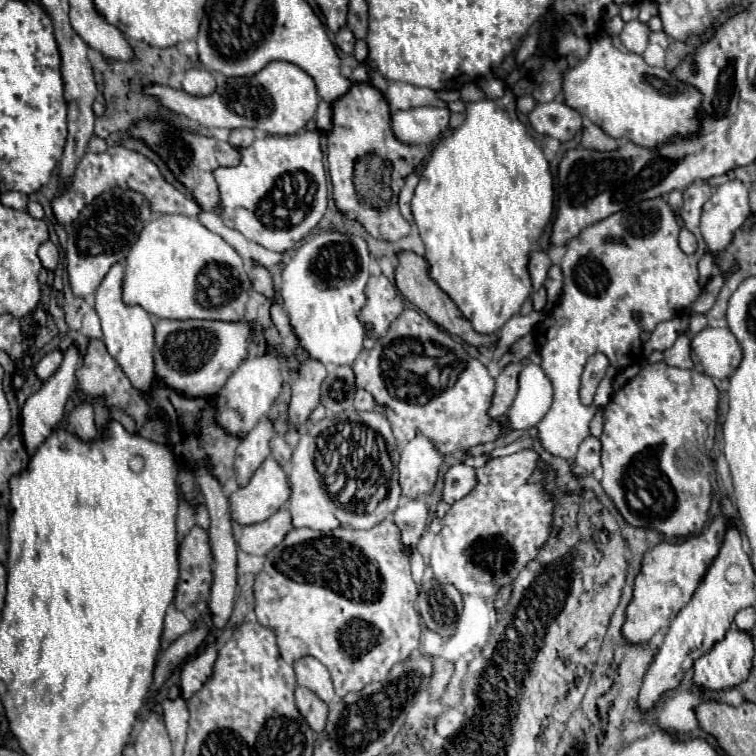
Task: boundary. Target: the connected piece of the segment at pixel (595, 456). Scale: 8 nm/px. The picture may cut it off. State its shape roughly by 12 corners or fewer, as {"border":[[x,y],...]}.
{"border":[[585,438],[571,462],[573,476],[589,476],[601,464],[599,440]]}

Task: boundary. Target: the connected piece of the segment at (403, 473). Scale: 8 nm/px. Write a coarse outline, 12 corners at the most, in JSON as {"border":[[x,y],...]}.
{"border":[[423,434],[401,450],[403,496],[433,490],[443,454]]}

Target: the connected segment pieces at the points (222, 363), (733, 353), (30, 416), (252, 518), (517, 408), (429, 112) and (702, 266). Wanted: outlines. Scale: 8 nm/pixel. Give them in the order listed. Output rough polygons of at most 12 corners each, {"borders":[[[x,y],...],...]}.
{"borders":[[[159,320],[155,374],[211,398],[247,358],[245,322]],[[703,328],[691,340],[695,370],[729,378],[741,346],[729,328]],[[79,348],[21,410],[29,456],[65,414],[75,388]],[[269,458],[231,494],[231,518],[263,522],[283,508],[291,488]],[[527,362],[509,408],[511,430],[529,430],[551,408],[543,370]],[[399,110],[393,130],[401,142],[431,144],[449,126],[449,110]],[[707,250],[699,260],[701,286],[715,272],[715,258]]]}

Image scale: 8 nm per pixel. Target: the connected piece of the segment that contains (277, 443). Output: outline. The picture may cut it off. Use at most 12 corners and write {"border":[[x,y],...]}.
{"border":[[283,436],[271,438],[271,456],[287,466],[291,448]]}

